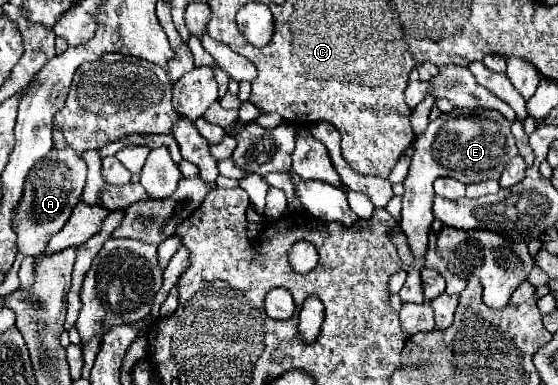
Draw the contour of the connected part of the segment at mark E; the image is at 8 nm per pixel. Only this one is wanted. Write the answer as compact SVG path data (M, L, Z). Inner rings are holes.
M452 109L450 113L442 113L436 121L432 121L428 125L428 129L422 135L418 135L414 139L414 157L410 163L410 171L404 179L404 199L402 199L402 219L400 219L400 229L404 231L404 235L408 239L408 245L410 245L412 255L414 255L414 263L408 271L408 279L406 279L404 287L398 293L402 303L424 303L426 301L424 291L422 291L420 271L424 267L424 255L428 249L428 233L430 233L430 227L434 221L434 215L432 215L432 183L438 177L456 177L466 185L468 183L480 183L486 179L500 179L502 169L514 159L516 153L518 153L518 149L516 149L514 135L510 133L510 121L502 113L492 111L492 109ZM466 115L482 115L482 127L468 123L464 119Z

